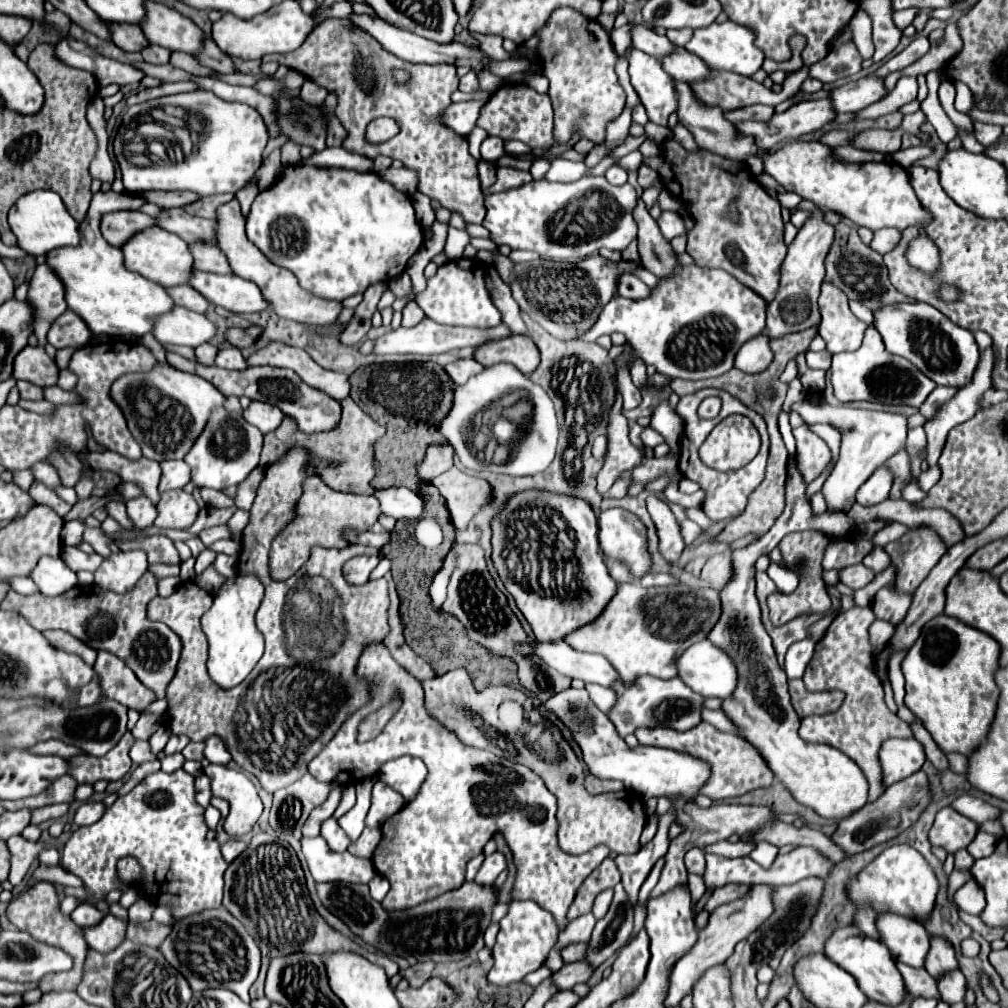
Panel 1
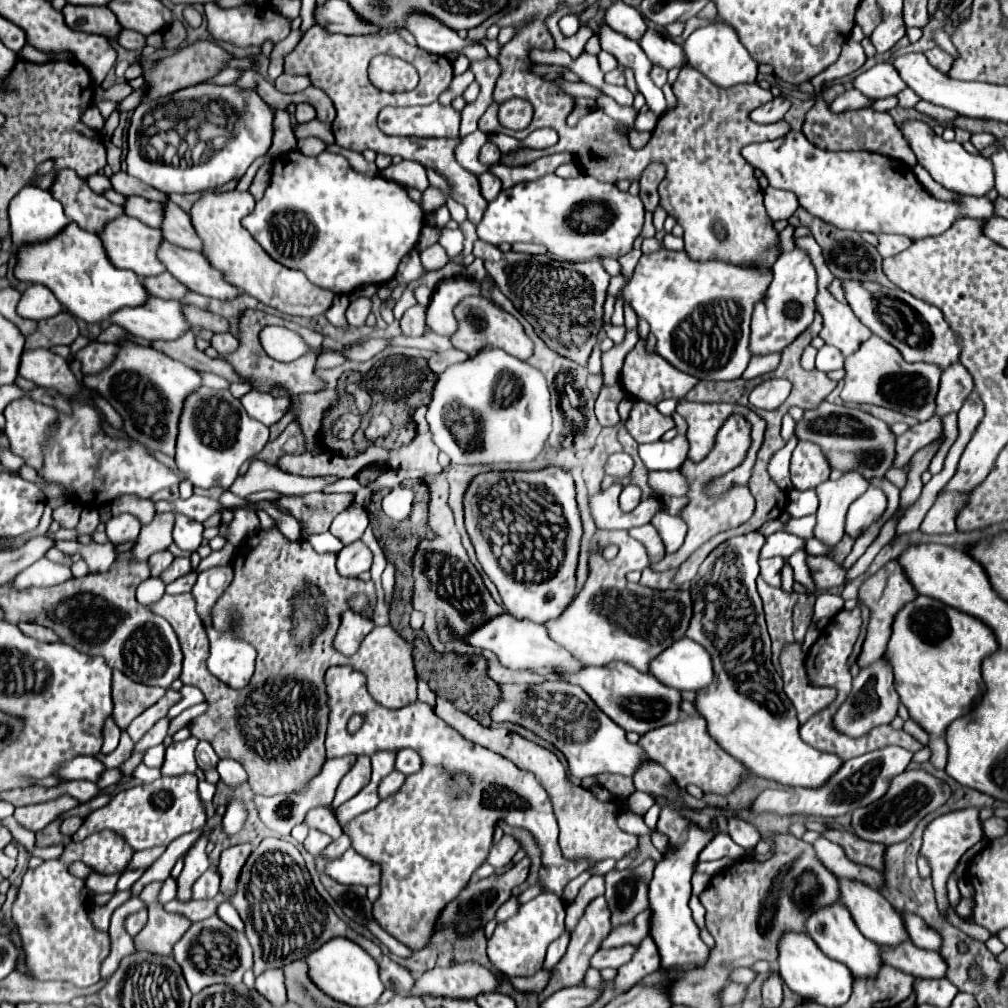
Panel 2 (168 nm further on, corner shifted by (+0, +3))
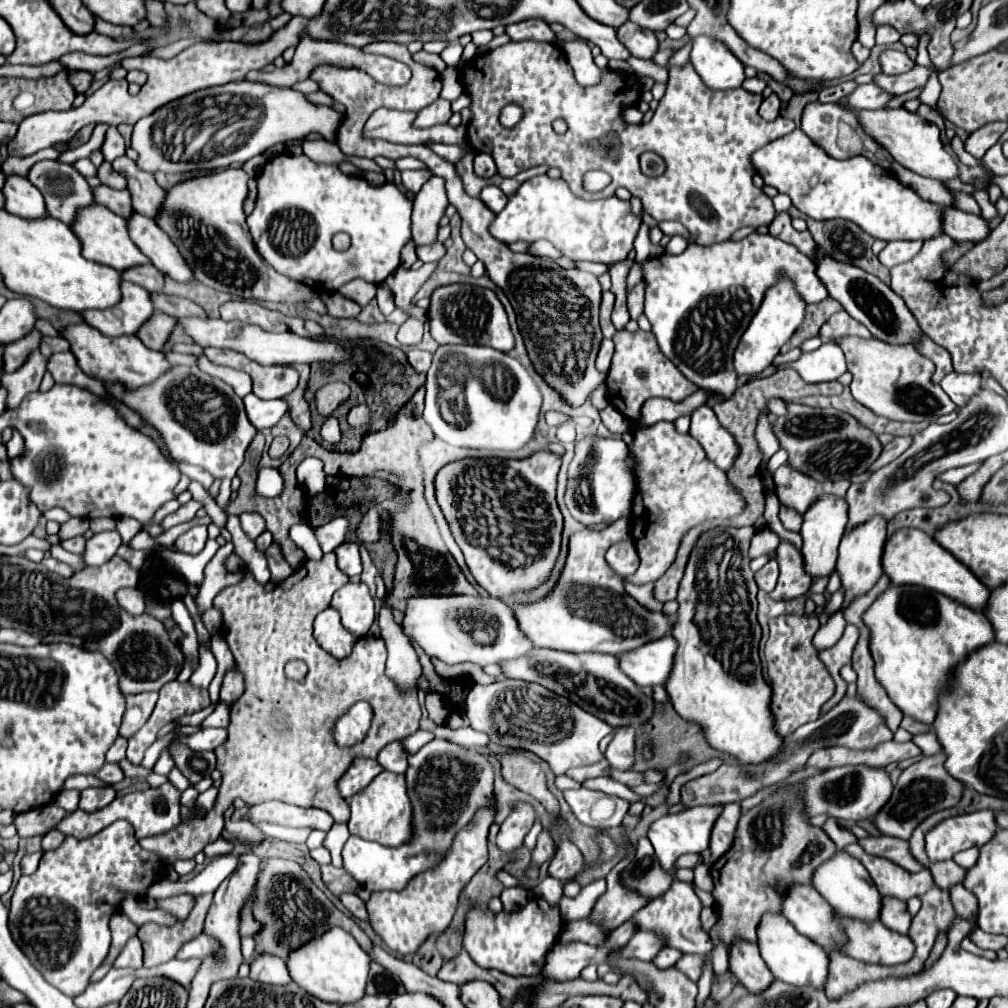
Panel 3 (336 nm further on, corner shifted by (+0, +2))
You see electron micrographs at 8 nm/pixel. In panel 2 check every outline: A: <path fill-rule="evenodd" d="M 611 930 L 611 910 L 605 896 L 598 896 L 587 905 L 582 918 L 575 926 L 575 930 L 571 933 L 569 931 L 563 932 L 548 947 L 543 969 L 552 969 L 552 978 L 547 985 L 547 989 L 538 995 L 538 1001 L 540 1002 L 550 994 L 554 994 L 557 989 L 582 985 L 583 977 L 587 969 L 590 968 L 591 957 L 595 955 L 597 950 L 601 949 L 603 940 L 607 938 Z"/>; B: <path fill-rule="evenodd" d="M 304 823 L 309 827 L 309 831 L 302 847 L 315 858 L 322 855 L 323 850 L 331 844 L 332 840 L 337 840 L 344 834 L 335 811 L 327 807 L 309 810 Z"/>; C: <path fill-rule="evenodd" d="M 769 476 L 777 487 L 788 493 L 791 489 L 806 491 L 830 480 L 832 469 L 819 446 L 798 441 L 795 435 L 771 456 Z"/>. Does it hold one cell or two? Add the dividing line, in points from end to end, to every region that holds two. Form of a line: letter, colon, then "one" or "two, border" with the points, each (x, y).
A: two, border (570, 933), (566, 950), (552, 969)
B: two, border (309, 829), (318, 829), (332, 839)
C: two, border (798, 441), (789, 458), (789, 479), (792, 488)

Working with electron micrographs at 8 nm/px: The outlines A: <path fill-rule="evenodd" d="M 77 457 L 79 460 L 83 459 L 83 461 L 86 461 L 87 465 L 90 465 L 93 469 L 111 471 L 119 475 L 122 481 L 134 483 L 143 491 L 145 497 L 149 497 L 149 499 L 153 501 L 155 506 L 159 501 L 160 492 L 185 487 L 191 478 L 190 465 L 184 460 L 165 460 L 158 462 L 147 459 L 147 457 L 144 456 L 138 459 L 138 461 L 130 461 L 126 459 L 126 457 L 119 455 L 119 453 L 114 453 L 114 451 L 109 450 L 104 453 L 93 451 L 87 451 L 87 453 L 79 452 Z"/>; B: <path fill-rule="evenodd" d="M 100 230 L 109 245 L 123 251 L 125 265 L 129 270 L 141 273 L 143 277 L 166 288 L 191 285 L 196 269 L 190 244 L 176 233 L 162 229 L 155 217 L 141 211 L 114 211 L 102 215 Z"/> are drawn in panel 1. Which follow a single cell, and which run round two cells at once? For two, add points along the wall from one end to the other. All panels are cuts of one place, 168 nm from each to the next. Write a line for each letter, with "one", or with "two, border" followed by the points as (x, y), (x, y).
A: two, border (160, 462), (161, 473), (157, 483), (159, 492)
B: two, border (158, 225), (145, 228), (141, 232), (136, 233), (120, 248)

